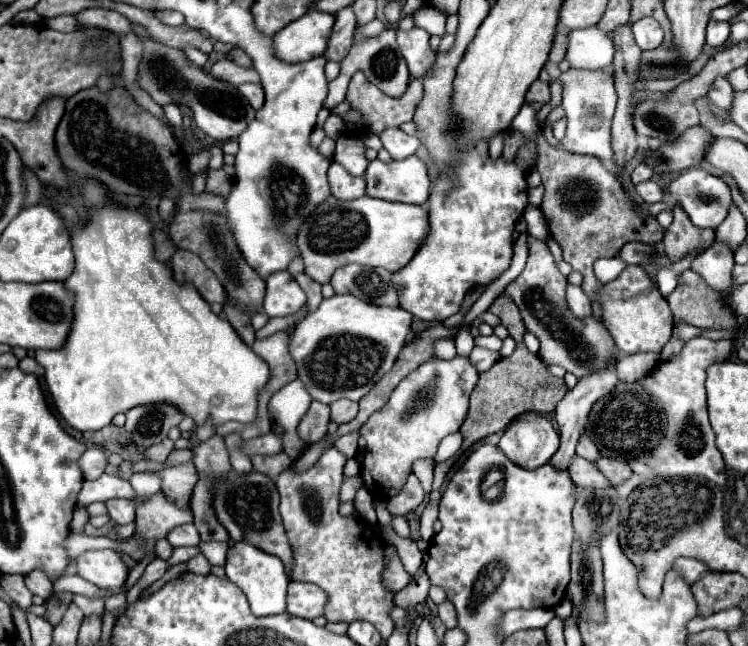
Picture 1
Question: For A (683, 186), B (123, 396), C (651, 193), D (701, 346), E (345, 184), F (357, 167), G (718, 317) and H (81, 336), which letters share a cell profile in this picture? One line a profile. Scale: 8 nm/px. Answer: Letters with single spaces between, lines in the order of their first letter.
A
B H
C
D
E
F
G

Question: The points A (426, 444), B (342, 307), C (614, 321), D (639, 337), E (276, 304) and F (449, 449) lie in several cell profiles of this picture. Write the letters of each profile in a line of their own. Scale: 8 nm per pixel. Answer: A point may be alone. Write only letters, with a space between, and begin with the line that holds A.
A
B
C D
E
F

